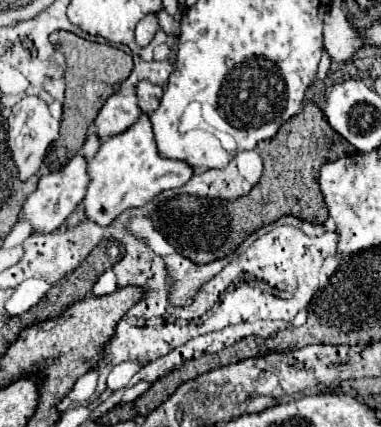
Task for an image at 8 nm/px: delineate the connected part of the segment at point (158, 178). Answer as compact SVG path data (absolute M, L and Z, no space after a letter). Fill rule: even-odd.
M142 113L122 135L114 135L102 143L98 153L88 161L88 175L90 185L84 197L84 217L96 221L98 225L108 225L122 211L142 207L164 189L182 187L194 175L194 169L178 159L158 155L150 115Z

